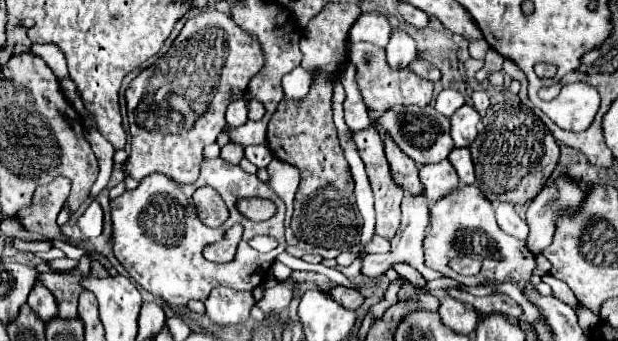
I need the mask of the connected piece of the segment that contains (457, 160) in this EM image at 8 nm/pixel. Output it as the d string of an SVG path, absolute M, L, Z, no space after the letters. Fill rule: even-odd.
M454 148L452 154L448 156L450 164L456 168L458 176L460 176L460 184L466 186L466 184L474 184L474 164L472 164L472 158L470 158L470 150L468 148Z

